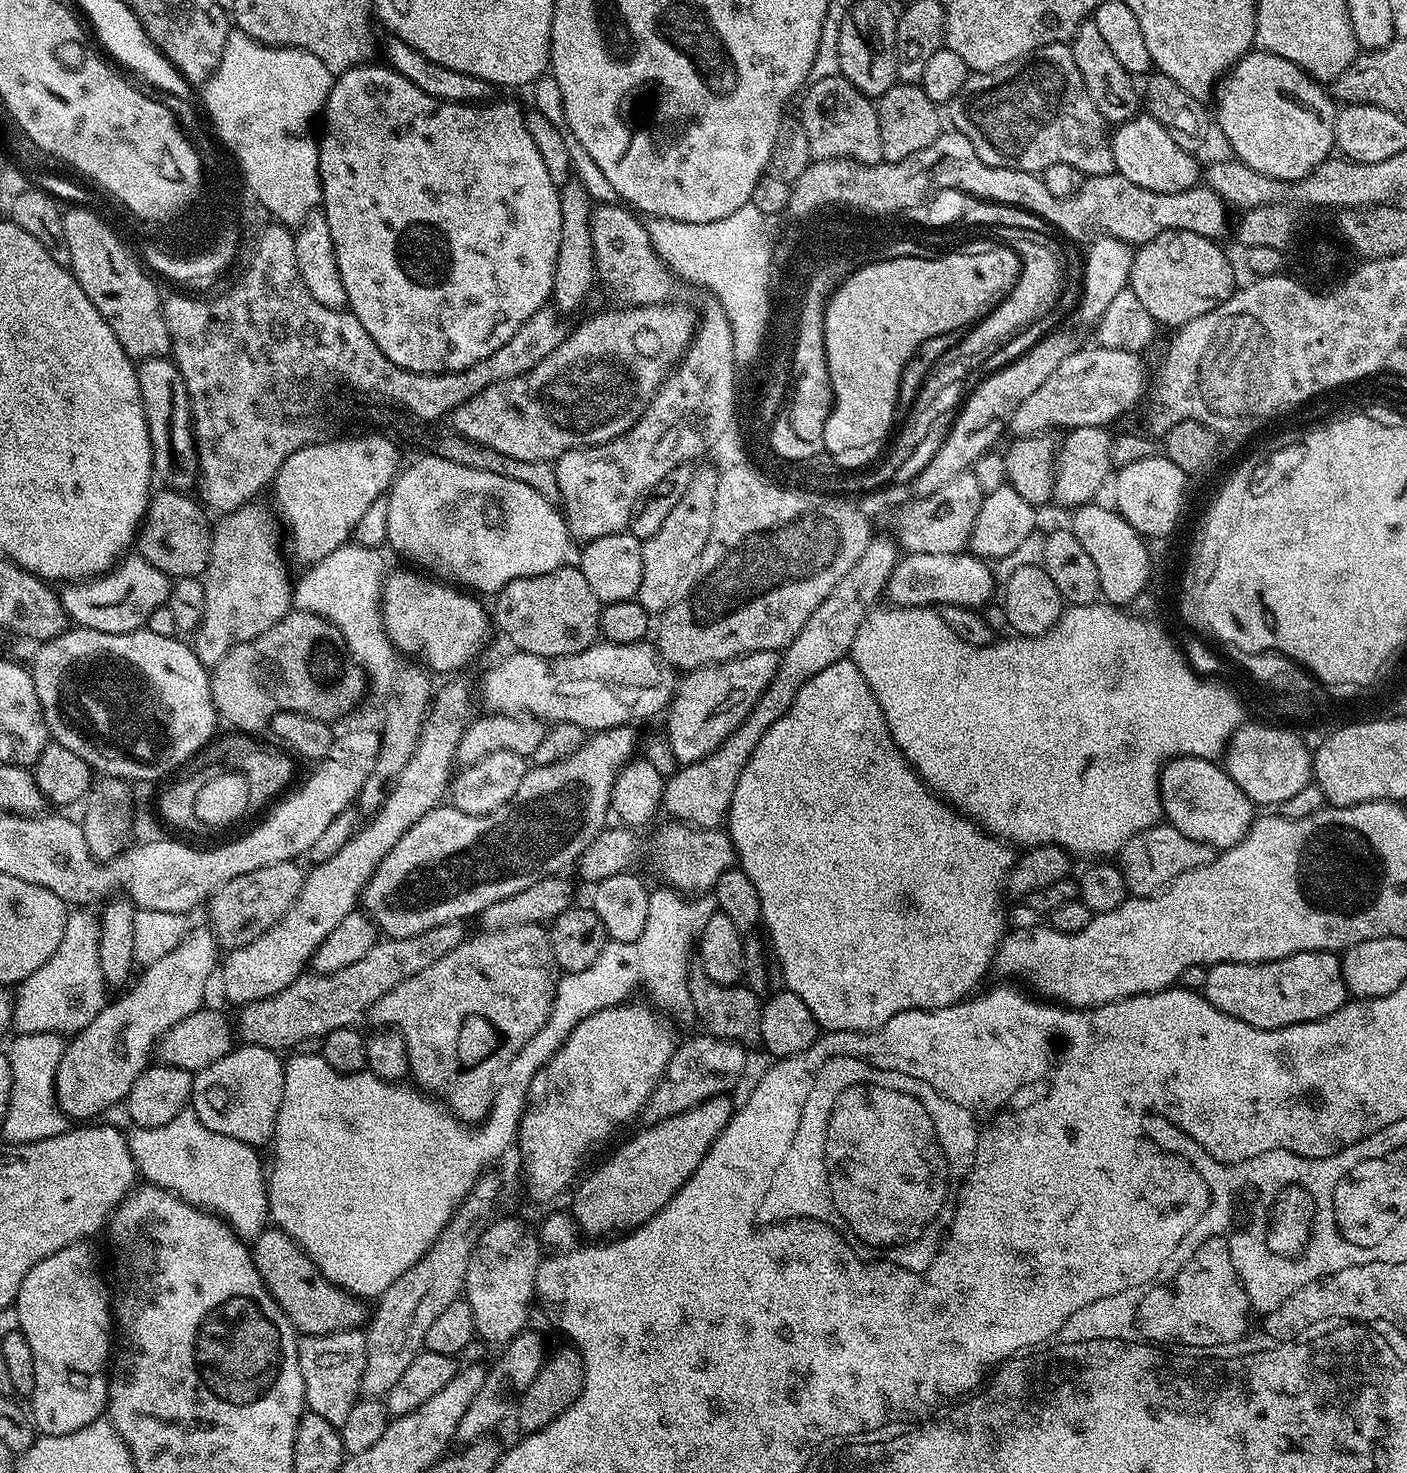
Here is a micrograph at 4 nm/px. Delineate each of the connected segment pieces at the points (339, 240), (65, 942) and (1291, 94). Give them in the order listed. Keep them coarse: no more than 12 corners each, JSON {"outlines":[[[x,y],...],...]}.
{"outlines":[[[383,63],[332,81],[347,307],[461,372],[549,303],[560,188],[525,109]],[[69,913],[17,987],[19,1035],[75,1034],[107,1004],[99,919]],[[1253,50],[1224,73],[1214,124],[1272,182],[1333,155],[1321,81]]]}

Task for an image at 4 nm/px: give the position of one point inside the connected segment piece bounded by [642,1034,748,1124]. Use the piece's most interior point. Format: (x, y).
(705, 1067)

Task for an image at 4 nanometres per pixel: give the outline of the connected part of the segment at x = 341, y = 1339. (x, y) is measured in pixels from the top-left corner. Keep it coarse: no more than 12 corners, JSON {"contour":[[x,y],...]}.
{"contour":[[367,1335],[299,1337],[307,1411],[340,1429],[361,1399]]}

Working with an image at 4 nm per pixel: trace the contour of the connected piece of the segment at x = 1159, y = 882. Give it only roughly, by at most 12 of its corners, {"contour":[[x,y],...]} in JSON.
{"contour":[[1167,822],[1118,853],[1133,897],[1155,896],[1217,854]]}

